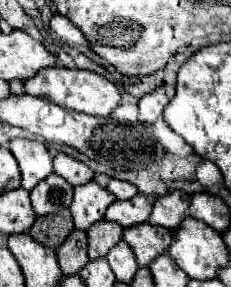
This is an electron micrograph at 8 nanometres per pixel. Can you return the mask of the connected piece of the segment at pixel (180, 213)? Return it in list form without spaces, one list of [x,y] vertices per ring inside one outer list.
[[[174,191],[170,195],[158,197],[154,201],[154,209],[148,221],[150,225],[176,231],[182,225],[182,221],[188,217],[188,205],[190,205],[190,195],[184,191]]]

